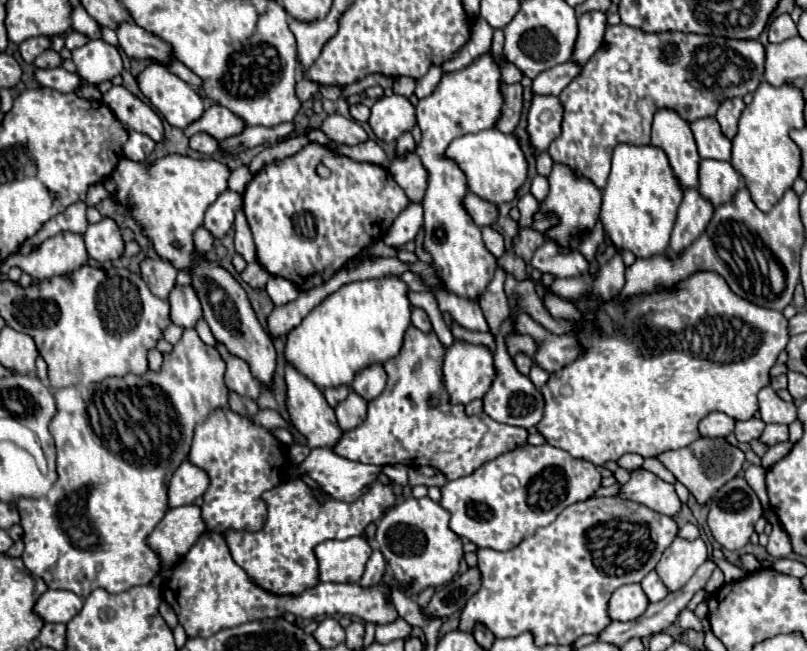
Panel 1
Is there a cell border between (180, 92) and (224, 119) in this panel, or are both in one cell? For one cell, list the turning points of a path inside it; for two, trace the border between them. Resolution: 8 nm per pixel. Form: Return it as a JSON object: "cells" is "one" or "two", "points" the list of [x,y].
{"cells":"two","points":[[183,131],[191,124],[193,124],[195,121],[199,120],[200,117],[203,116],[203,112],[205,112],[207,106]]}

